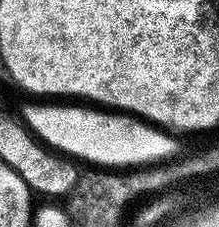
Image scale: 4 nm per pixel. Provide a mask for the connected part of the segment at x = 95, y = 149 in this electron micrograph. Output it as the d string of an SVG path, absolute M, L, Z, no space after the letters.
M31 102L24 104L20 112L23 124L49 148L77 160L88 161L90 165L104 169L142 167L162 163L178 155L180 145L174 138L177 136L131 114L80 103Z

